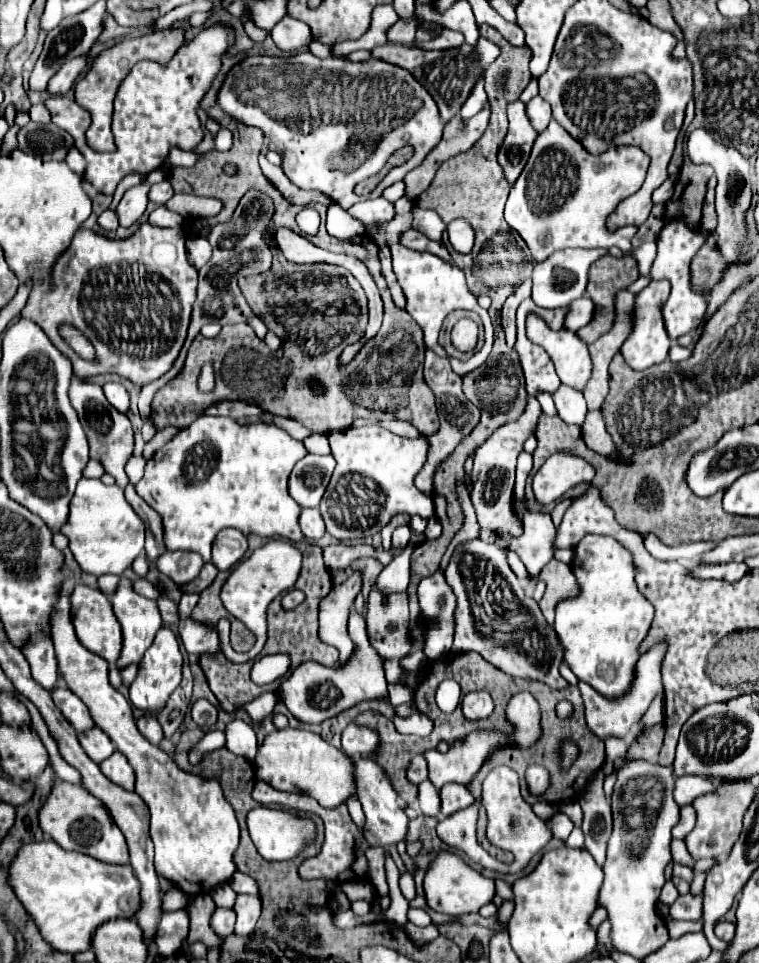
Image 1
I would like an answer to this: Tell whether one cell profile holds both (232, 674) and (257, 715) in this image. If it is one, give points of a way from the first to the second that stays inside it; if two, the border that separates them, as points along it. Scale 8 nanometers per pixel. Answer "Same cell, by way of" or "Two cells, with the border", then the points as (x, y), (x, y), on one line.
Two cells, with the border (243, 708), (246, 704), (260, 697), (264, 691), (274, 691), (277, 693)

